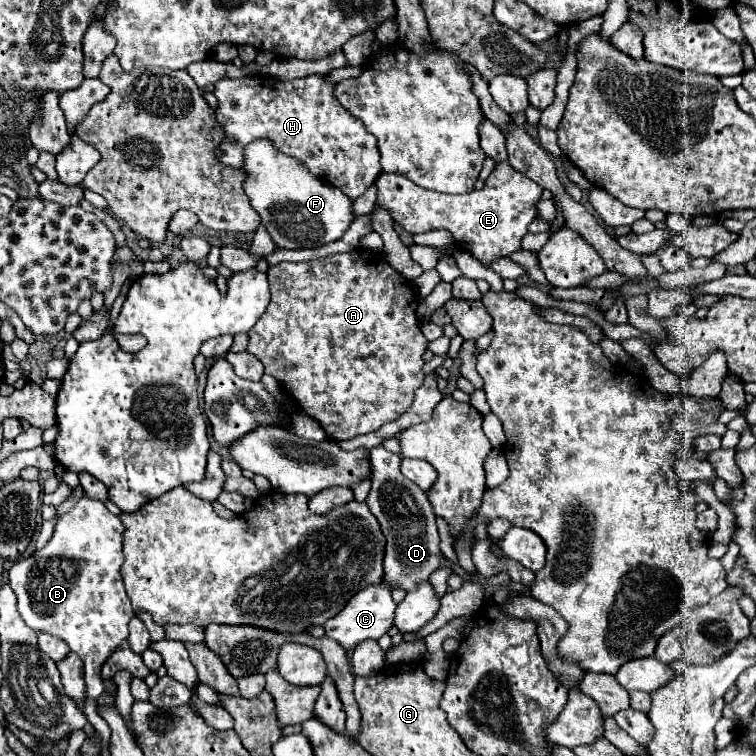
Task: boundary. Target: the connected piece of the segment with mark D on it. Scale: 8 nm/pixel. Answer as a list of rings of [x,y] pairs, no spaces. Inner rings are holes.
[[[372,448],[370,450],[370,492],[366,498],[366,504],[370,508],[370,512],[376,516],[380,530],[386,538],[386,548],[384,548],[384,576],[382,576],[382,584],[388,586],[388,590],[400,588],[404,592],[412,592],[418,588],[420,582],[426,582],[428,576],[438,570],[438,568],[450,568],[450,560],[444,558],[444,554],[440,552],[440,534],[436,528],[436,516],[430,508],[430,502],[426,498],[426,494],[416,486],[410,484],[410,480],[406,480],[400,472],[400,456],[392,454],[388,450],[380,448]]]

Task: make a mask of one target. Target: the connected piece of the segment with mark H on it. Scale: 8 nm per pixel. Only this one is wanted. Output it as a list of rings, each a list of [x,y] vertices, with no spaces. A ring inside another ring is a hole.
[[[244,76],[238,80],[226,78],[216,82],[214,94],[220,102],[216,110],[216,118],[226,130],[226,142],[222,144],[222,148],[218,148],[218,158],[222,160],[222,164],[242,168],[242,148],[250,140],[268,138],[274,142],[276,148],[280,148],[280,152],[286,152],[288,156],[298,158],[316,178],[328,184],[334,184],[336,188],[346,192],[346,196],[350,196],[352,200],[358,198],[362,192],[366,192],[368,186],[374,184],[374,180],[382,172],[380,152],[376,148],[376,138],[370,132],[366,132],[366,128],[362,128],[362,124],[358,124],[354,116],[350,116],[334,100],[332,90],[334,90],[334,84],[328,84],[324,76],[308,76],[294,82],[280,82],[280,80],[260,78],[260,76]]]

